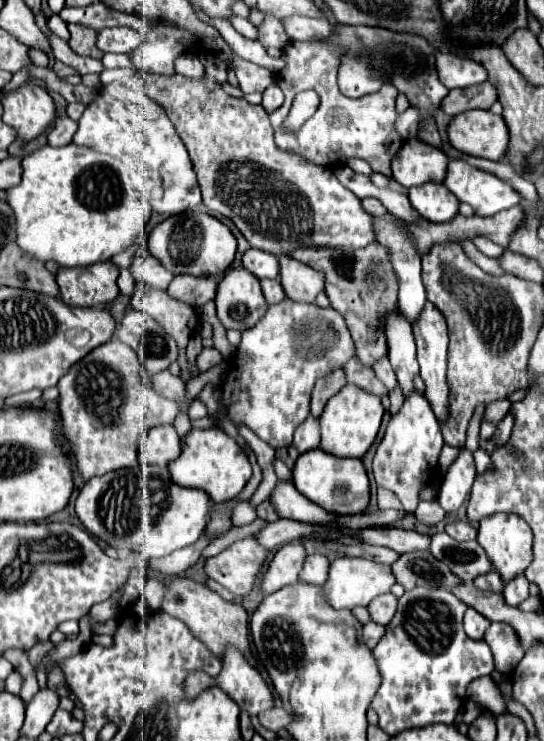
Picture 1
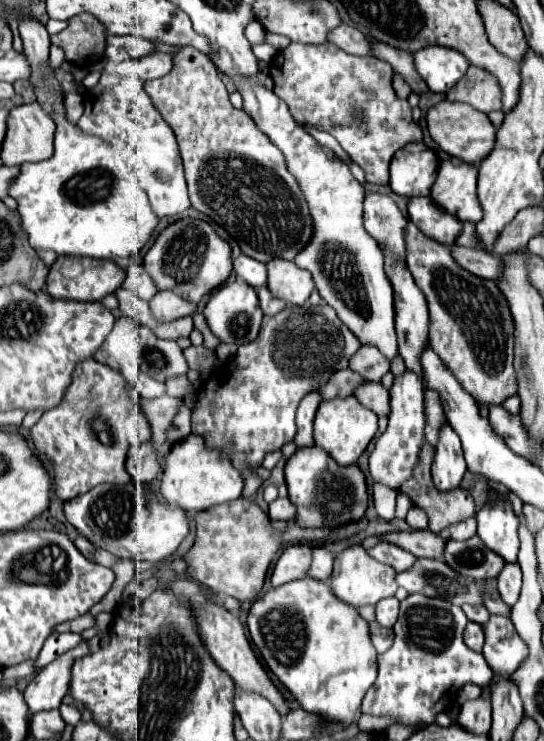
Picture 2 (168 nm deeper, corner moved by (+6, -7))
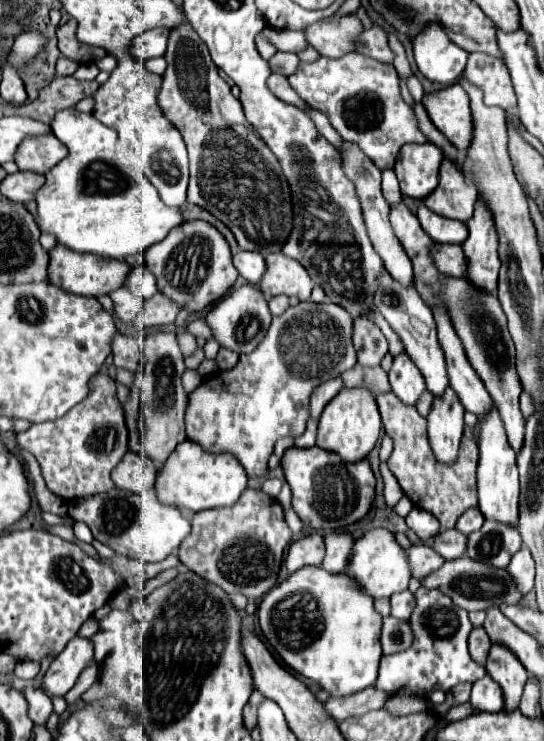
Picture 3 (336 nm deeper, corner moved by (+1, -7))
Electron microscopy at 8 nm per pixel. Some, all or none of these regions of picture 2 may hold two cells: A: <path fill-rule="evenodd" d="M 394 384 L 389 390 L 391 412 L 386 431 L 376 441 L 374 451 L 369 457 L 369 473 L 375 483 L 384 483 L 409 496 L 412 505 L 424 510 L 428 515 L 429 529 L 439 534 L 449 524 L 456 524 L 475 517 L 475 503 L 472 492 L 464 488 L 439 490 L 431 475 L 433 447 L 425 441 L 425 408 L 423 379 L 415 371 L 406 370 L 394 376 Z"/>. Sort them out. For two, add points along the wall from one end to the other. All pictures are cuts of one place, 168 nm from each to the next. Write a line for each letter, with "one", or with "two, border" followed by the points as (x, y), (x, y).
A: two, border (424, 440), (411, 474), (399, 485), (398, 490)

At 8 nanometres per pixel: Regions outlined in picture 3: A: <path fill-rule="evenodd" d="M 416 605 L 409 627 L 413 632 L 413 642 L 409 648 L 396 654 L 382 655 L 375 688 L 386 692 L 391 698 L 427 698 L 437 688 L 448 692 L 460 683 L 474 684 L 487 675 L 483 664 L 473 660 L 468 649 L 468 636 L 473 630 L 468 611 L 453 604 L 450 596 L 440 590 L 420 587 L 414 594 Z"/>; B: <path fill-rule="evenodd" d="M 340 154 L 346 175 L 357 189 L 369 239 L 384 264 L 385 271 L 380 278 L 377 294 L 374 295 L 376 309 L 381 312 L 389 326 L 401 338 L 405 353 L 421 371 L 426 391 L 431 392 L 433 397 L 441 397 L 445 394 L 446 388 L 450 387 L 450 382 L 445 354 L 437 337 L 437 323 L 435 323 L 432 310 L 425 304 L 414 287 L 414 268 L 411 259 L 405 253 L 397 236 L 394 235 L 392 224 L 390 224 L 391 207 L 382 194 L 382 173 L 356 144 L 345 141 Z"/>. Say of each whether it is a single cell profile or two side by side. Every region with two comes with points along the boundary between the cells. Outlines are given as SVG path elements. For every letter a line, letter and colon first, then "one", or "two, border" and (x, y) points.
A: one
B: two, border (385, 270), (401, 285), (413, 287)

